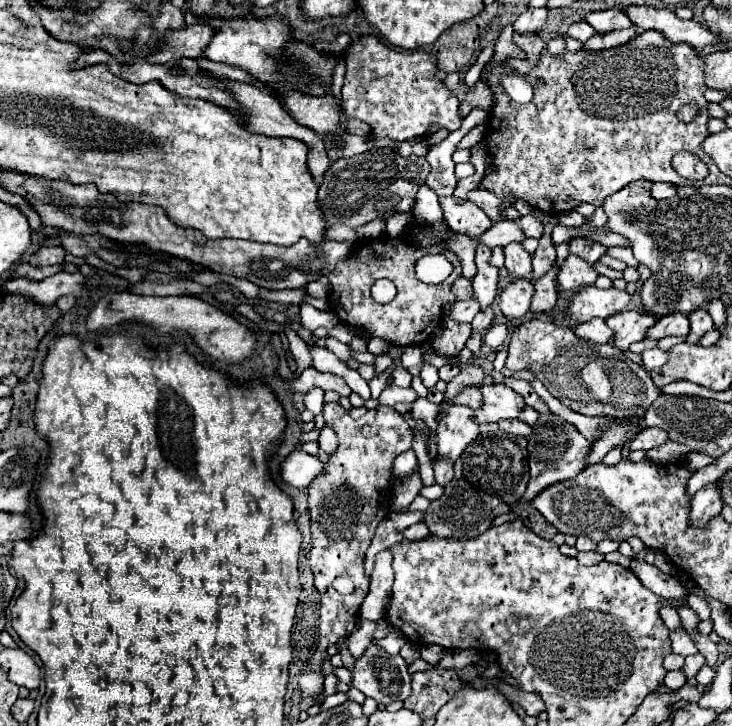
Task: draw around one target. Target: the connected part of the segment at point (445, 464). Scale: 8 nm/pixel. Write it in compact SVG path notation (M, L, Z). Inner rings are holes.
M436 460L434 462L434 476L436 476L436 484L448 486L452 482L452 478L454 478L452 462L448 462L448 460Z

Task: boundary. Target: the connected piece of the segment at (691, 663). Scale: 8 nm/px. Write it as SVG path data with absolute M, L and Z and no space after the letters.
M692 654L692 656L686 656L686 662L682 666L682 670L686 672L686 678L692 678L698 674L698 670L704 666L704 656L702 654Z

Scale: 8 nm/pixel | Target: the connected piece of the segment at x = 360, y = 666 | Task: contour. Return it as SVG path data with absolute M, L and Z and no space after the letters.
M376 642L368 648L352 668L352 684L364 696L374 698L378 704L404 700L410 694L410 674L404 658L392 658Z

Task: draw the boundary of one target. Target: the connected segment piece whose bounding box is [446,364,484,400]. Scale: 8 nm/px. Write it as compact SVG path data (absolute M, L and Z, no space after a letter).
M468 364L468 366L462 366L460 374L456 376L456 380L450 380L448 382L448 390L446 390L446 400L456 396L462 388L466 386L480 386L482 384L482 378L484 378L484 372L480 366L476 364Z

